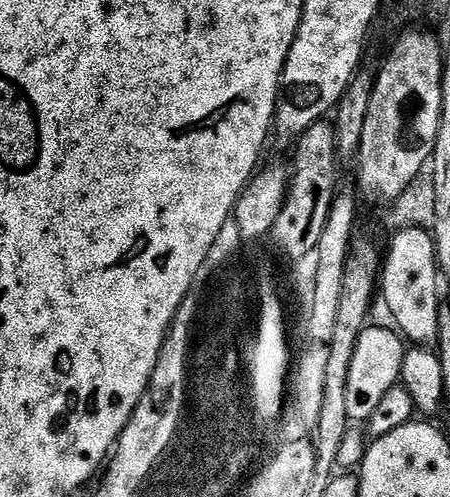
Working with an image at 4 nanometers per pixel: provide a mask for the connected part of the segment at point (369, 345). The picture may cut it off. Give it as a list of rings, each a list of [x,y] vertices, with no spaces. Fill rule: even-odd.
[[[369,325],[363,329],[350,361],[349,379],[346,381],[345,407],[350,422],[368,422],[383,396],[398,384],[406,350],[404,338],[392,328]]]

